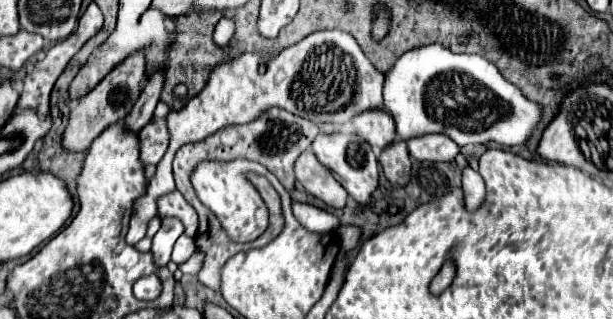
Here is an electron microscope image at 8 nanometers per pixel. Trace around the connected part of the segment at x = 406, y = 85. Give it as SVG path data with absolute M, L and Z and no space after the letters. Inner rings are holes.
M441 45L417 47L403 53L393 65L393 69L385 75L383 99L385 99L385 109L395 119L397 137L401 141L409 141L413 137L431 135L431 133L443 133L451 137L459 147L471 143L475 145L487 143L487 141L495 141L505 147L525 145L543 117L541 107L535 101L527 99L519 87L505 81L493 63L489 63L481 55L465 55L465 53L455 55Z

